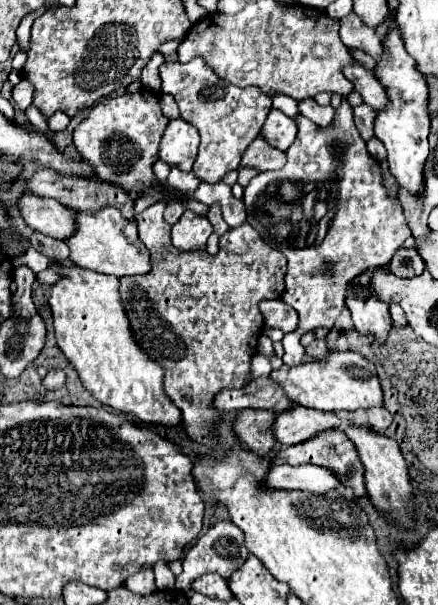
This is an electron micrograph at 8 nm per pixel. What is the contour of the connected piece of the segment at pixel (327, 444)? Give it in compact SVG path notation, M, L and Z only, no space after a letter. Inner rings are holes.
M327 429L317 433L315 437L297 443L297 445L281 445L281 449L277 451L279 459L285 459L289 465L301 465L301 463L313 463L313 465L323 465L327 469L335 469L335 473L339 473L339 479L343 485L351 487L355 493L355 497L365 495L365 485L363 485L363 465L355 453L355 445L347 439L347 435L341 429Z

